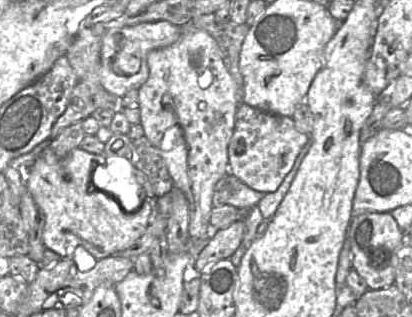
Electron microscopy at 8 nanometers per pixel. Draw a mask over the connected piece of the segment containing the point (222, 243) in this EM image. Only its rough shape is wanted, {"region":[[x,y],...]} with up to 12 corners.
{"region":[[244,220],[212,230],[198,254],[195,269],[203,272],[229,259],[240,246]]}

